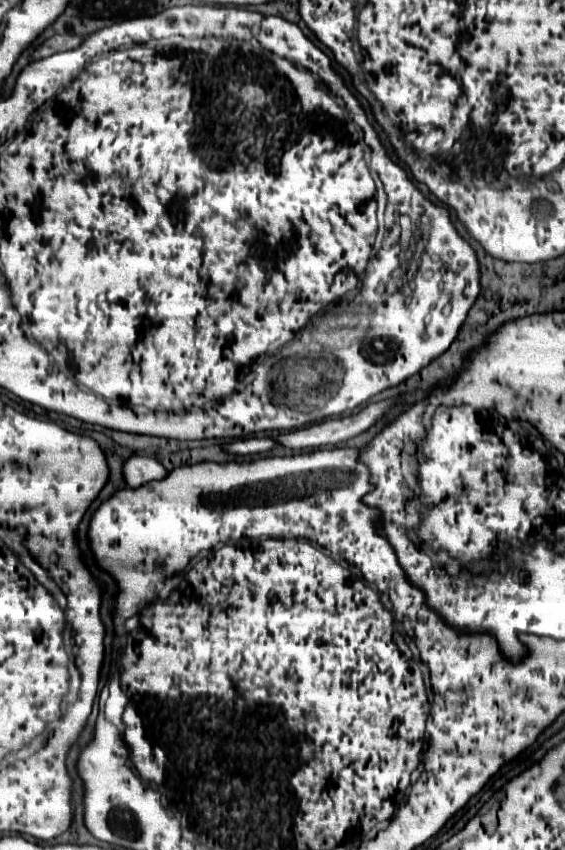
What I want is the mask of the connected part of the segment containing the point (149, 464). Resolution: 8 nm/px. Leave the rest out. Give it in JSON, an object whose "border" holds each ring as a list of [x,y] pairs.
{"border":[[[131,455],[123,463],[123,479],[129,487],[139,487],[141,483],[163,479],[167,475],[167,469],[151,455]]]}

